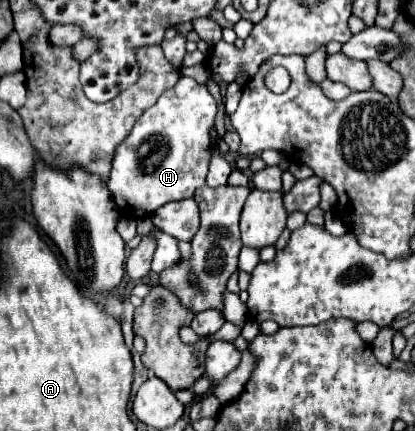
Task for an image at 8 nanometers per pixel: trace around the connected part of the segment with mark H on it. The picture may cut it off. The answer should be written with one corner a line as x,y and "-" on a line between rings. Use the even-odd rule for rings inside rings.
181,76
171,90
161,94
155,106
143,112
127,140
115,150
107,178
109,192
121,214
127,212
131,218
145,218
167,202
193,198
193,192
205,186
215,116
215,98
205,84
197,84
187,76
-
143,144
149,146
149,152
143,150

